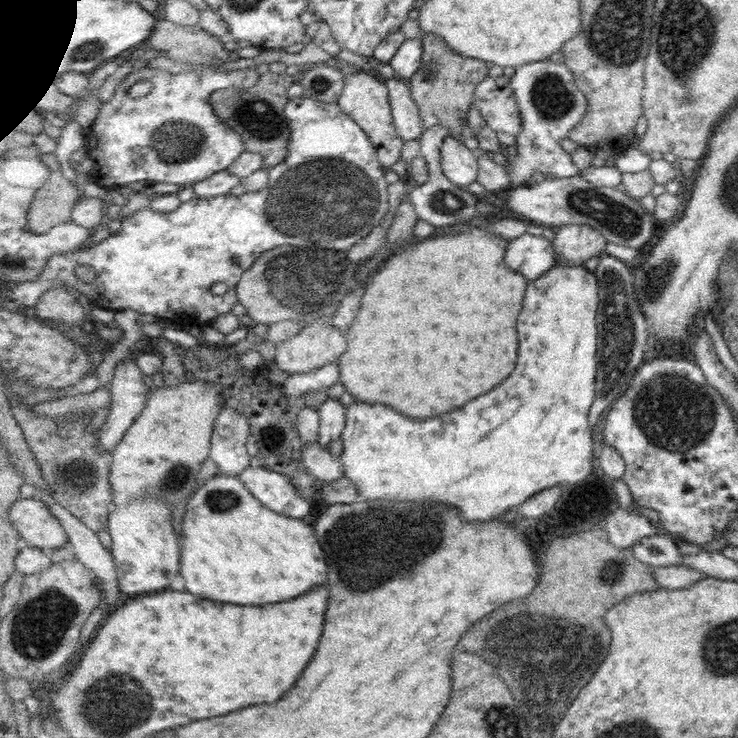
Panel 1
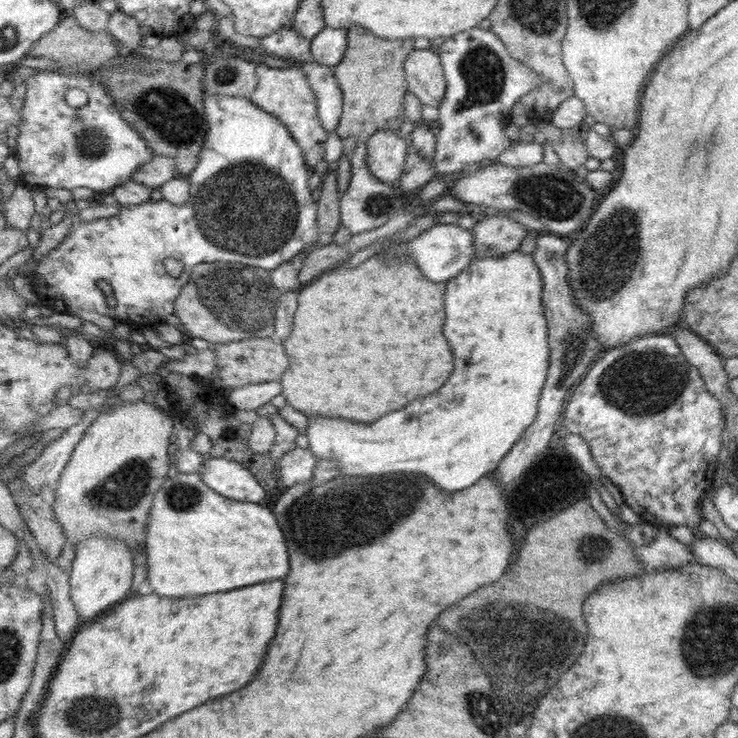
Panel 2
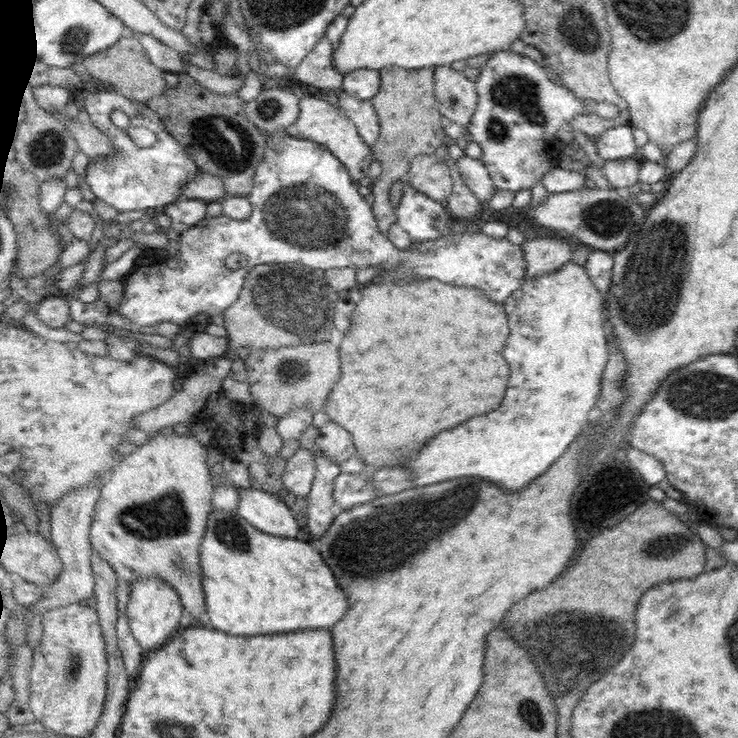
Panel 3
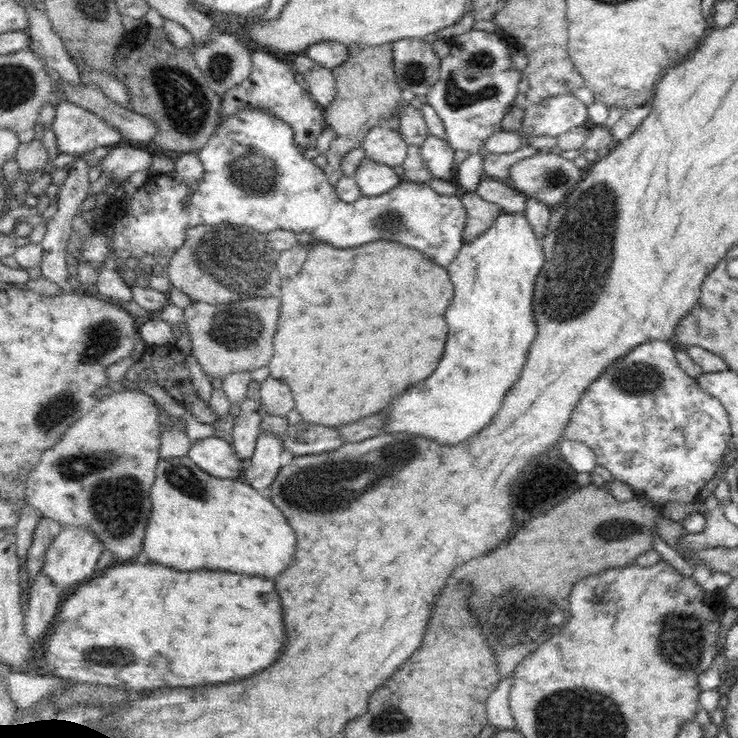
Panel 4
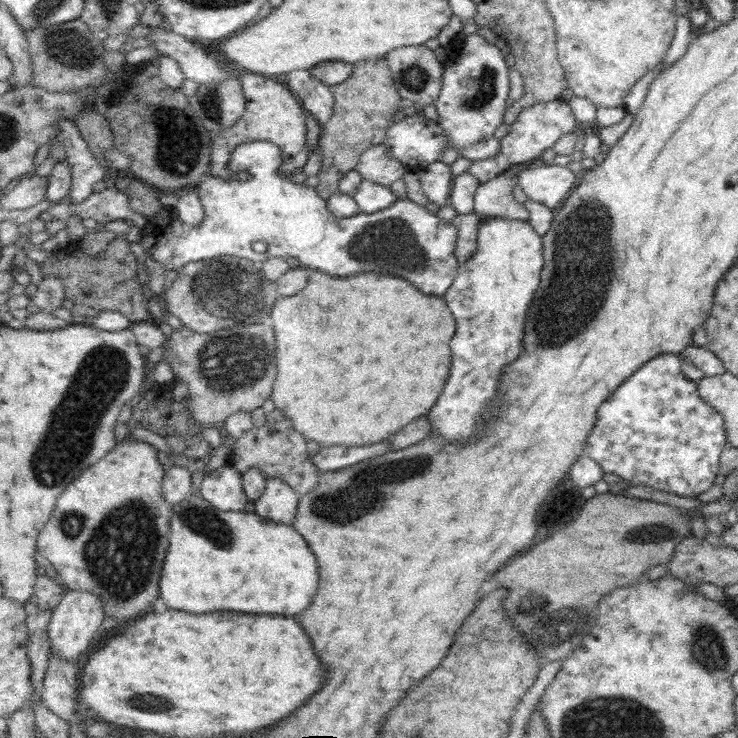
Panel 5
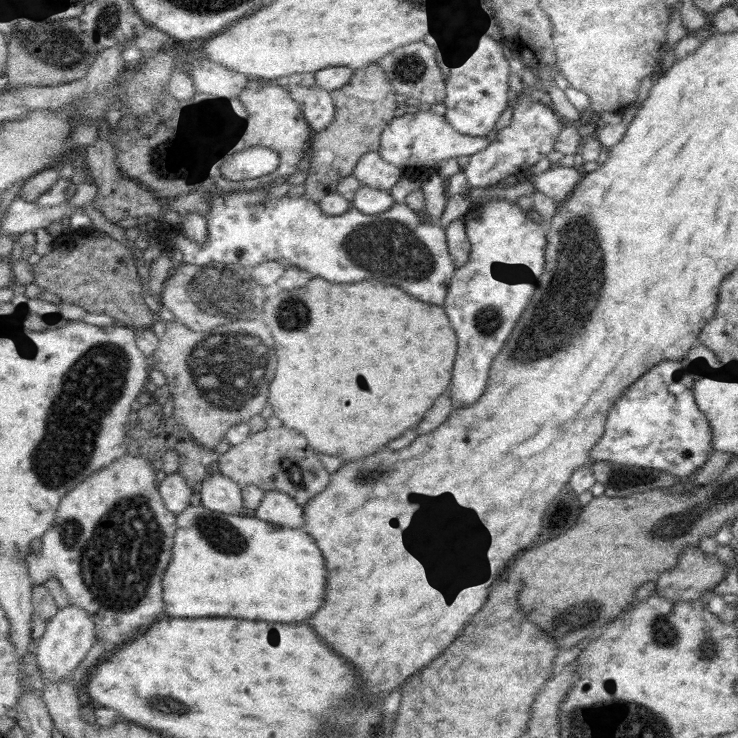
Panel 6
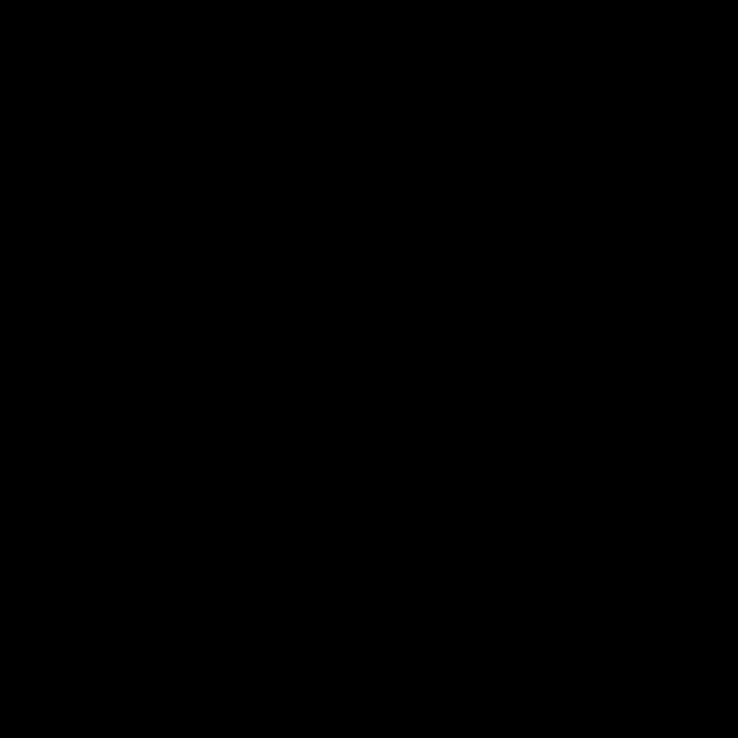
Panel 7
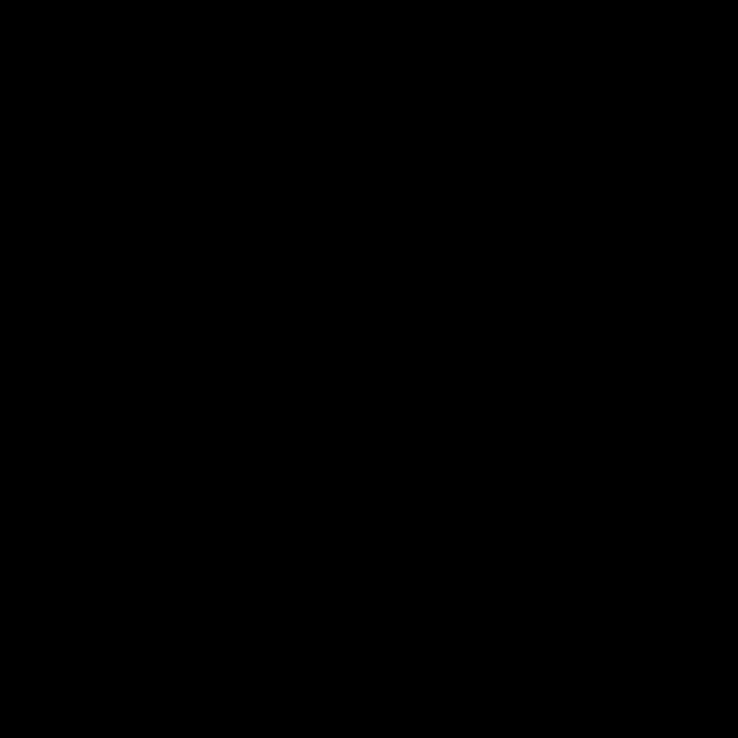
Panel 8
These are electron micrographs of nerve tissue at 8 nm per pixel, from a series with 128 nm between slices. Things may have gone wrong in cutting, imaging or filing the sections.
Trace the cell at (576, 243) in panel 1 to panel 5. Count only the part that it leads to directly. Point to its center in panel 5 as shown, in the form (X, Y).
(470, 226)

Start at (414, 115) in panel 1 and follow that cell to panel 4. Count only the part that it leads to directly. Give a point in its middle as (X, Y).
(322, 82)

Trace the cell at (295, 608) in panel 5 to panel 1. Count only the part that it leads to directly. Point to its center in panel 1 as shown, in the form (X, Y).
(236, 549)

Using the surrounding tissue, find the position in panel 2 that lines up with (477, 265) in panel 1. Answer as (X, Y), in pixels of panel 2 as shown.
(400, 273)

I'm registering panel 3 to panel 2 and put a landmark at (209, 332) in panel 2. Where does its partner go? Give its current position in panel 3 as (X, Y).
(266, 337)

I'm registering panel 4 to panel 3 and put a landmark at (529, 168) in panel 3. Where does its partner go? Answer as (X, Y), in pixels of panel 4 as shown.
(482, 135)

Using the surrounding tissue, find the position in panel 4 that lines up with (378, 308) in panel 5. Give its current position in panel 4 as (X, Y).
(379, 285)

